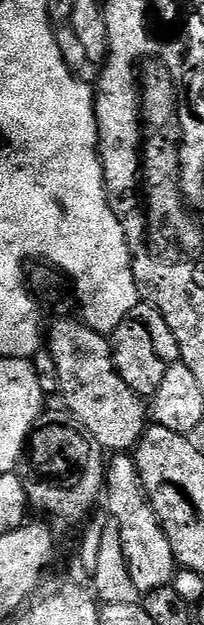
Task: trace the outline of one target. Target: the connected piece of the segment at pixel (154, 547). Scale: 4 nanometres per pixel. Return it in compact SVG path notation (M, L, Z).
M116 454L111 457L106 468L106 500L107 496L107 511L121 523L121 540L129 562L130 577L134 578L138 590L141 594L147 594L159 587L171 585L178 571L176 555L148 495L144 493L140 471L131 455Z

